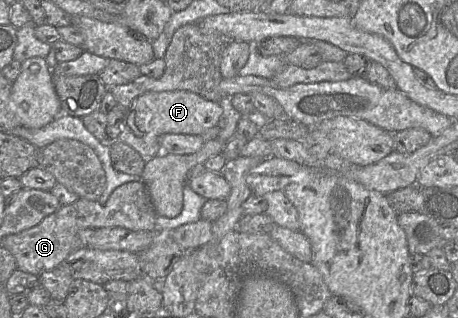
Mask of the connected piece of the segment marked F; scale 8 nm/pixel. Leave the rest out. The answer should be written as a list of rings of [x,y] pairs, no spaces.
[[[187,90],[148,91],[136,97],[126,109],[119,140],[134,148],[145,161],[161,152],[159,137],[163,134],[202,135],[218,126],[223,110],[219,102]]]

